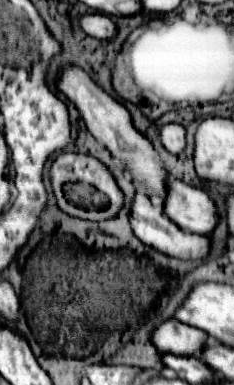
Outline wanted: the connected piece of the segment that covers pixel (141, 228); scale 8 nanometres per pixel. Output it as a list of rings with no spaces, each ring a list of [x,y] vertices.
[[[136,192],[134,194],[134,200],[130,204],[130,214],[128,214],[128,220],[130,220],[130,226],[132,226],[132,232],[134,236],[162,252],[162,254],[168,254],[168,256],[176,256],[176,258],[184,258],[184,260],[196,260],[196,258],[204,258],[208,254],[208,238],[206,236],[200,236],[200,234],[192,234],[192,232],[186,232],[182,228],[178,228],[172,220],[168,220],[164,214],[162,214],[162,206],[152,206],[150,198],[144,194],[144,192]]]

